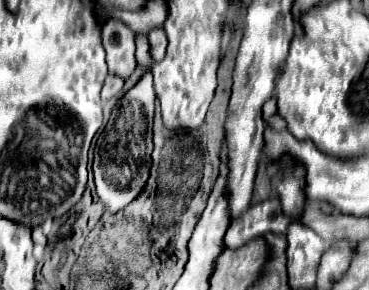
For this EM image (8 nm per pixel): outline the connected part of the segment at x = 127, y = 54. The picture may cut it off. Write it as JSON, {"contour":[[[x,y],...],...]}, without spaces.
{"contour":[[[107,19],[103,23],[103,47],[107,53],[109,73],[117,73],[127,79],[137,65],[133,31],[117,19]]]}

